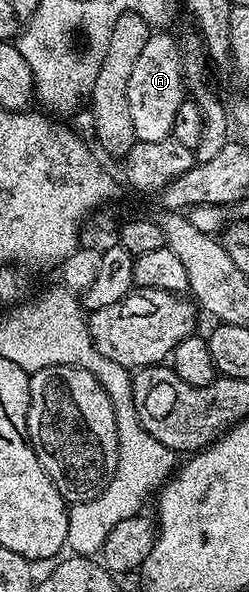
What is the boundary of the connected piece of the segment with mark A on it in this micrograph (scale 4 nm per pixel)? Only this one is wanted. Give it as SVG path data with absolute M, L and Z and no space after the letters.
M169 32L150 33L147 44L143 44L143 52L139 52L139 56L135 60L135 68L131 68L131 80L127 80L127 105L131 108L131 125L135 128L137 141L163 140L172 135L175 116L179 113L179 104L183 104L187 100L182 57L182 47L177 47L176 40L169 35Z

